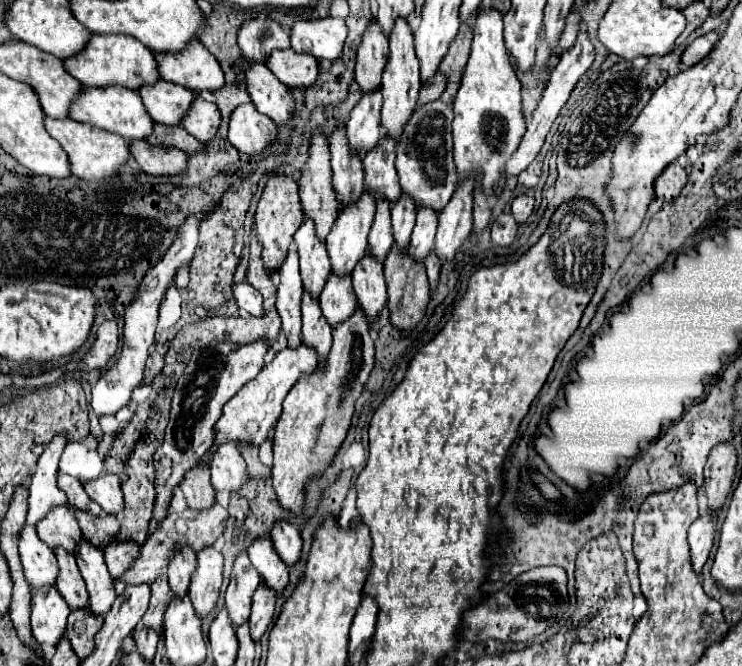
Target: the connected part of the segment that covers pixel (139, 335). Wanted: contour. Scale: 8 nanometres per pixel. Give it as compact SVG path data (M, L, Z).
M189 219L179 229L179 237L171 245L171 249L165 253L165 257L153 269L149 269L149 273L145 275L145 279L143 279L143 283L139 287L139 293L137 293L135 301L127 307L127 311L125 311L125 327L123 327L123 351L121 351L121 357L92 387L91 407L98 417L115 415L119 409L127 407L129 401L131 401L133 389L143 383L143 377L145 377L145 371L147 371L149 347L153 345L153 337L155 337L155 329L157 329L157 317L159 317L161 301L163 301L167 289L175 283L175 277L177 277L179 269L191 263L191 257L193 257L193 253L197 249L197 233L199 233L197 221Z

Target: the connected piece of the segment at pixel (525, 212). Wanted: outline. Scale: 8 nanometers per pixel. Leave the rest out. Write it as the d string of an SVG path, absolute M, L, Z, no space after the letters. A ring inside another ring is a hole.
M519 195L513 205L511 205L511 211L513 211L513 217L517 223L525 223L529 219L529 215L533 213L533 195Z

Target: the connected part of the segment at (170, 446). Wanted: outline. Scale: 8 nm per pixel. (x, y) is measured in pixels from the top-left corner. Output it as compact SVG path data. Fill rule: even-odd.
M261 339L257 343L251 345L233 345L233 343L219 343L213 341L209 347L205 349L197 349L183 373L183 377L177 381L175 387L175 395L173 395L173 403L171 403L171 421L165 429L165 439L161 443L161 447L155 451L153 455L153 465L155 465L155 501L153 501L153 519L165 519L169 513L169 503L173 499L175 487L181 485L183 477L187 475L187 469L193 469L201 457L209 451L211 443L213 443L213 427L219 421L219 413L223 409L223 405L235 397L235 393L247 383L251 381L261 369L263 369L263 355L267 353L267 343Z

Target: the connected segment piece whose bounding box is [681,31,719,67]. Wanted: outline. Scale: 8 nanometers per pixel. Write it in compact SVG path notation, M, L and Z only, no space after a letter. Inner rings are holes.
M715 31L695 39L685 51L683 51L683 65L689 67L689 65L697 65L699 61L703 61L703 57L707 57L707 53L711 53L713 45L719 41L719 35Z

